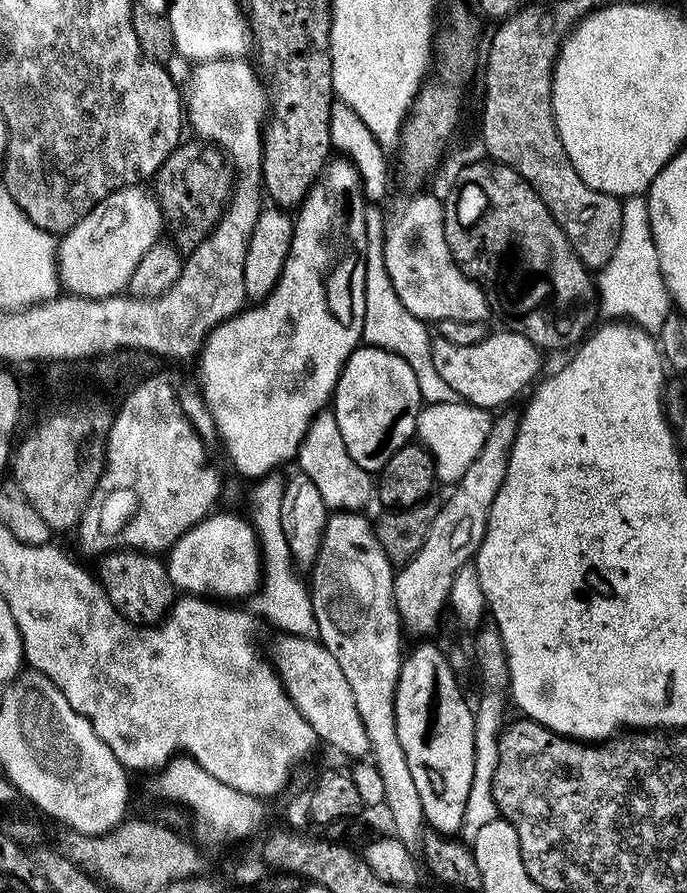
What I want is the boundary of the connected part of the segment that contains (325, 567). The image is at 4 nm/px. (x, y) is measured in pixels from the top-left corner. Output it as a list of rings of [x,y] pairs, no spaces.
[[[333,511],[324,523],[320,549],[310,565],[310,571],[312,571],[310,591],[314,618],[318,622],[318,640],[326,650],[330,650],[330,654],[334,654],[342,674],[346,674],[346,682],[350,682],[350,690],[354,690],[354,704],[358,706],[358,718],[362,718],[362,726],[366,726],[370,760],[376,765],[378,774],[382,774],[384,804],[392,815],[391,831],[397,840],[401,840],[408,848],[415,849],[421,843],[421,837],[426,831],[426,821],[422,810],[422,798],[418,798],[418,789],[414,787],[414,777],[410,775],[410,766],[406,762],[402,742],[398,742],[394,714],[396,683],[400,677],[402,663],[402,651],[400,652],[402,625],[392,593],[394,565],[382,550],[371,519],[367,520],[360,512]]]

